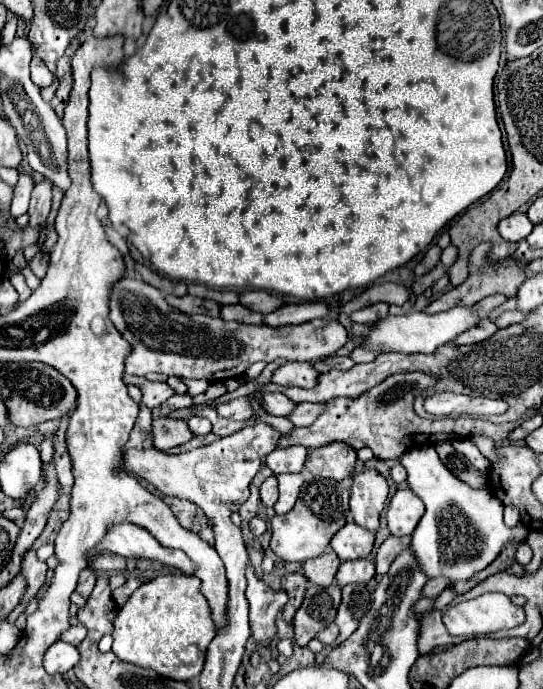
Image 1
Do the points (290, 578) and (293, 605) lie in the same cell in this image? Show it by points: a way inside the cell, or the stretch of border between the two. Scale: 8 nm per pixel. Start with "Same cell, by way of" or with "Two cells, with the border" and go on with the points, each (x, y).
Same cell, by way of (302, 585), (296, 602)

